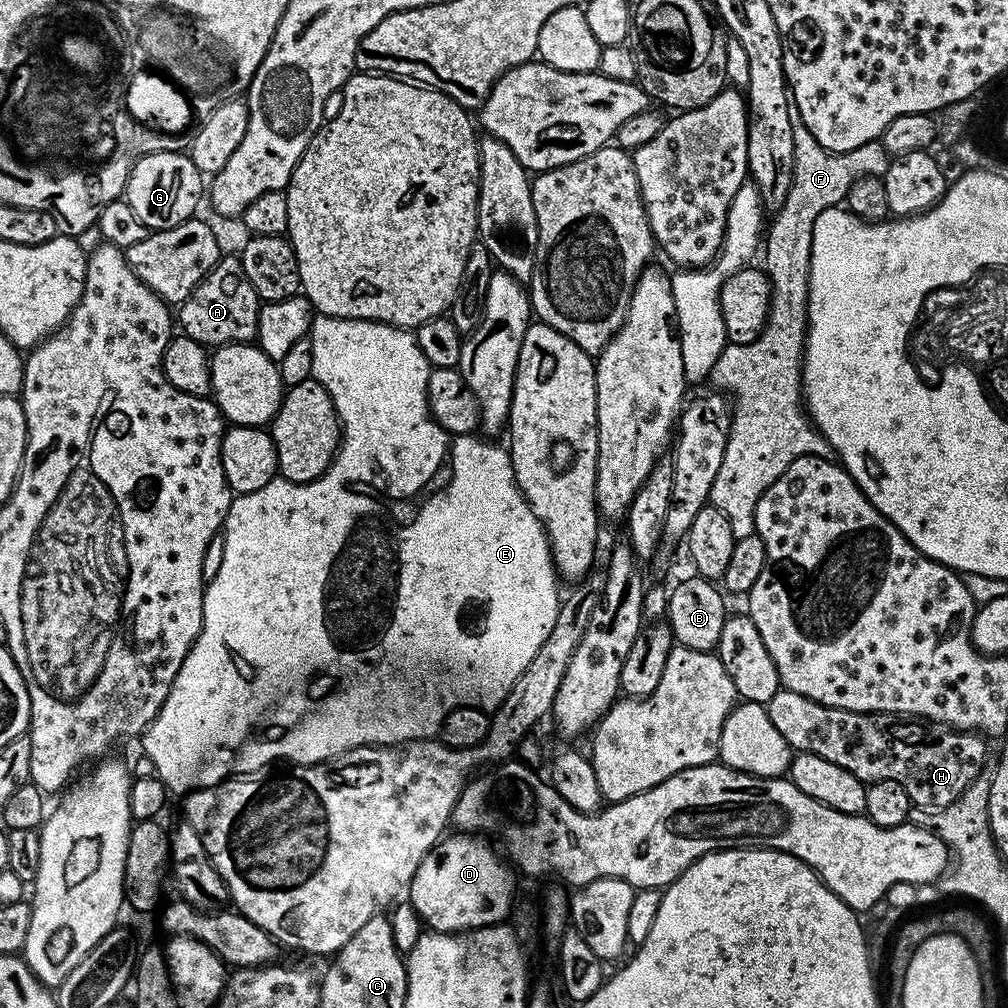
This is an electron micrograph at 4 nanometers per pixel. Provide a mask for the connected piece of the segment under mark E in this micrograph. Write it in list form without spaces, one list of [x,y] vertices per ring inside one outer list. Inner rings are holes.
[[[317,315],[312,321],[310,339],[314,350],[314,366],[312,374],[321,386],[330,394],[334,402],[334,410],[342,425],[340,447],[332,465],[326,469],[316,480],[308,484],[295,484],[284,477],[277,476],[269,484],[262,486],[262,490],[254,490],[250,494],[239,494],[233,499],[228,516],[224,520],[222,533],[225,540],[225,549],[222,551],[222,564],[212,580],[207,581],[204,590],[204,605],[202,606],[202,626],[198,638],[192,644],[192,649],[186,654],[174,682],[170,686],[168,697],[158,710],[143,733],[144,752],[152,763],[151,771],[160,777],[164,787],[169,793],[187,794],[193,788],[209,788],[229,778],[244,778],[249,774],[260,774],[263,768],[276,764],[279,760],[289,760],[292,766],[320,766],[325,762],[332,762],[335,756],[343,752],[352,752],[355,748],[367,749],[369,746],[404,746],[409,742],[424,742],[439,733],[442,722],[450,710],[462,706],[474,706],[485,710],[499,708],[501,702],[508,697],[508,691],[518,682],[518,678],[534,662],[534,654],[538,654],[539,644],[550,638],[550,630],[554,630],[554,622],[560,613],[562,592],[556,589],[558,573],[552,562],[552,549],[548,546],[548,535],[544,532],[544,525],[534,514],[528,500],[516,485],[516,475],[512,469],[512,457],[507,447],[499,448],[496,444],[487,444],[479,440],[479,435],[451,436],[437,420],[432,419],[432,411],[428,408],[428,374],[430,365],[426,355],[419,349],[415,335],[407,328],[396,328],[393,324],[379,324],[373,320],[339,320],[333,316]],[[364,512],[369,512],[368,520],[372,529],[364,528]]]

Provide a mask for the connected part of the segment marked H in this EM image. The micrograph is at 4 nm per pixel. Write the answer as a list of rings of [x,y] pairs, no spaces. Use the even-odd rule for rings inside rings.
[[[781,687],[779,692],[770,698],[766,705],[770,714],[770,722],[778,729],[778,734],[786,738],[793,753],[813,752],[818,758],[826,758],[826,762],[834,762],[834,766],[842,766],[842,770],[850,770],[854,778],[864,781],[865,785],[874,782],[898,782],[902,790],[912,799],[918,808],[935,810],[944,808],[956,801],[966,786],[985,769],[988,756],[987,741],[979,733],[962,732],[943,724],[925,722],[920,718],[895,716],[889,712],[847,712],[831,708],[825,704],[814,702],[810,698],[802,698],[794,694],[794,690]]]

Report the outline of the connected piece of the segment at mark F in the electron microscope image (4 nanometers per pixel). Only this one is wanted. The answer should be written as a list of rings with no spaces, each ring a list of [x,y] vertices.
[[[792,97],[787,100],[789,109],[791,133],[794,141],[794,174],[792,175],[792,184],[790,192],[786,196],[782,206],[773,215],[771,226],[767,227],[766,234],[772,240],[813,240],[813,222],[814,218],[818,218],[824,207],[839,207],[846,199],[850,186],[856,179],[865,174],[877,174],[883,176],[888,169],[890,159],[889,153],[886,152],[881,141],[871,140],[865,146],[860,146],[857,150],[851,152],[834,153],[826,151],[820,146],[817,139],[809,132],[809,128],[801,120],[798,113],[797,103]]]

